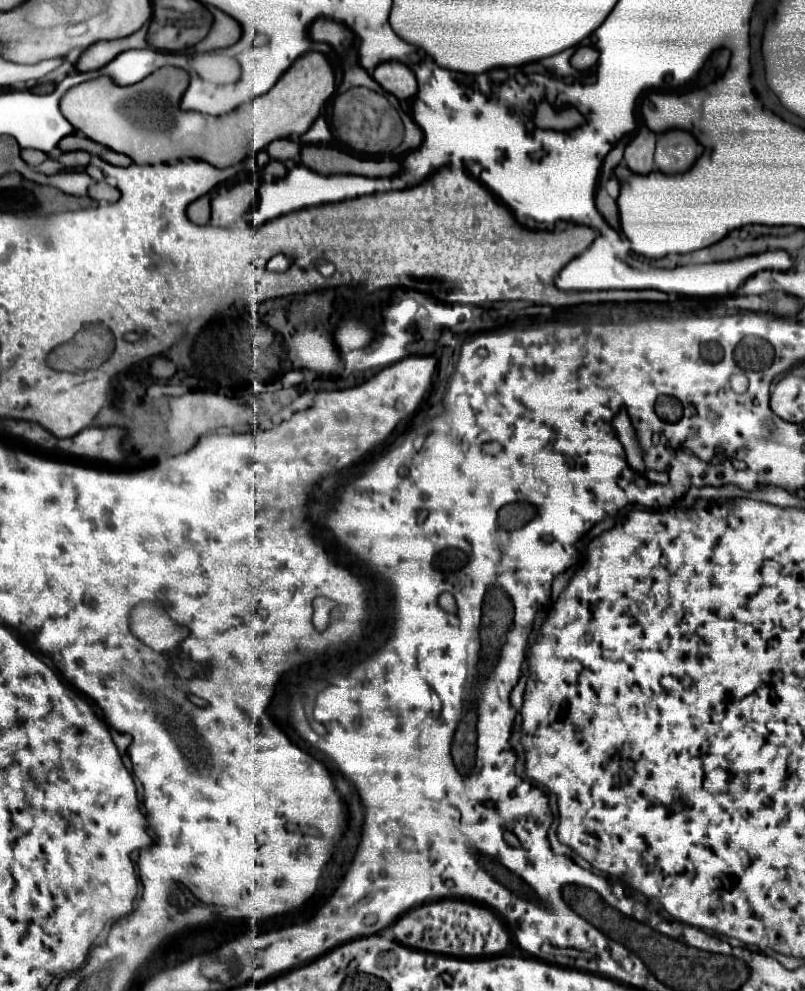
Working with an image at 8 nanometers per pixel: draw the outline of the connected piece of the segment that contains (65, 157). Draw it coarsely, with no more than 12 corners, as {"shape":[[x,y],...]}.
{"shape":[[83,150],[63,152],[59,162],[67,168],[85,168],[91,156]]}

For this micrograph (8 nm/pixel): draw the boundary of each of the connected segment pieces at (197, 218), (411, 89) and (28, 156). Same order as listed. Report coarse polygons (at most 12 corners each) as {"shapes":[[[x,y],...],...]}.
{"shapes":[[[201,196],[187,208],[195,224],[209,224],[209,196]],[[381,62],[373,78],[397,98],[417,92],[415,74],[401,62]],[[21,150],[21,158],[29,166],[47,160],[41,150]]]}

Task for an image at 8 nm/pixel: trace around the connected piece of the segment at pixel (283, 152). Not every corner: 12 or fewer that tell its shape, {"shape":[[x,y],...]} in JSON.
{"shape":[[275,140],[267,146],[271,160],[297,158],[301,146],[291,140]]}

